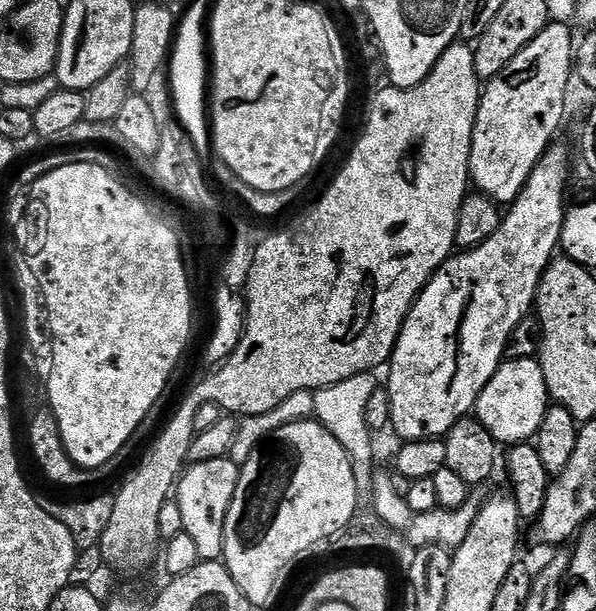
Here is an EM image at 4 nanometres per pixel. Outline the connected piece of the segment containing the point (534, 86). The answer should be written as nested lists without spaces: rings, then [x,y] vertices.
[[[547,24],[541,35],[537,35],[537,39],[533,39],[533,43],[529,43],[529,47],[525,47],[517,59],[513,59],[513,63],[504,67],[481,89],[471,144],[470,184],[500,207],[510,206],[517,199],[519,192],[526,187],[529,175],[556,140],[555,132],[563,125],[563,112],[567,109],[567,84],[571,77],[573,81],[573,41],[571,45],[569,26],[555,24]]]

